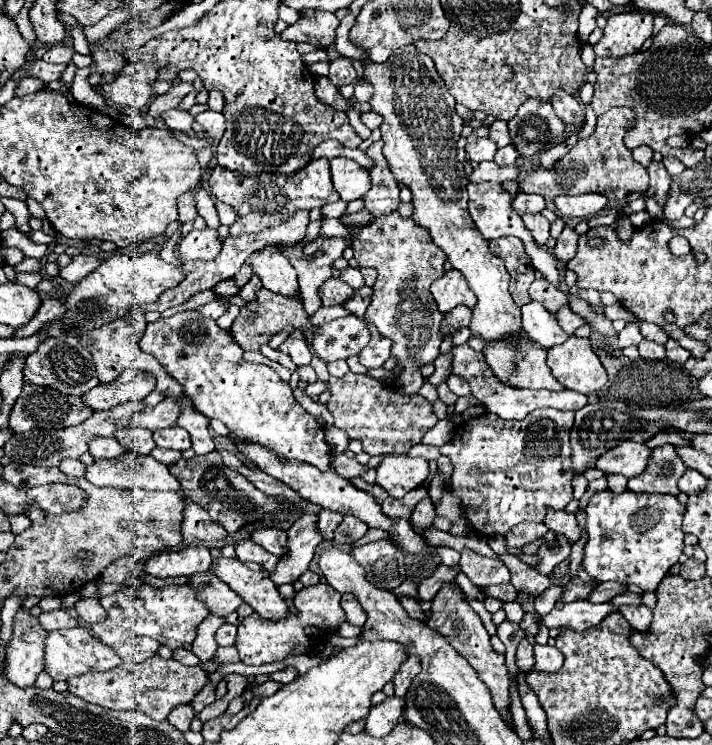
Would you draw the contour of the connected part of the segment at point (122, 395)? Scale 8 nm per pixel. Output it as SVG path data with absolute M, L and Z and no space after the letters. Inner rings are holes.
M125 370L117 380L109 384L99 384L89 390L83 400L93 410L111 410L127 400L145 400L147 394L155 390L155 376L143 370Z

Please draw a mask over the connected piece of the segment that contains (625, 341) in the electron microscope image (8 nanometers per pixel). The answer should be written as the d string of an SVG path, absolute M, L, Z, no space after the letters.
M627 324L621 334L619 334L619 348L627 348L627 346L637 346L643 340L639 328L635 324Z

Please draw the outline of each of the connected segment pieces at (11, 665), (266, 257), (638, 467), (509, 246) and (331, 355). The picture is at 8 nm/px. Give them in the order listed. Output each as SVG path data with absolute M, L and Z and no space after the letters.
M19 608L13 618L13 636L7 646L5 676L25 688L33 686L45 662L45 636L39 620L29 610Z
M267 246L255 252L249 256L247 264L253 268L253 274L261 278L261 284L267 290L283 296L297 296L297 272L277 246Z
M621 442L617 448L605 452L605 456L599 456L597 468L605 474L623 474L627 478L633 478L645 472L649 456L651 448L647 448L645 444Z
M503 236L489 242L489 250L499 256L505 262L505 268L511 276L509 282L509 294L515 300L517 306L525 306L531 302L529 298L529 286L535 280L531 260L525 256L523 242L513 236Z
M349 314L313 328L311 340L305 338L305 342L321 360L347 360L349 356L357 356L367 346L369 330L361 318Z

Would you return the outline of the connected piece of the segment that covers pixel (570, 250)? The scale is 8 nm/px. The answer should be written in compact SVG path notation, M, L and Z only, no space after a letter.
M565 226L561 236L557 238L557 246L553 248L553 254L557 256L557 260L569 262L577 252L577 240L579 240L579 234L571 226Z

